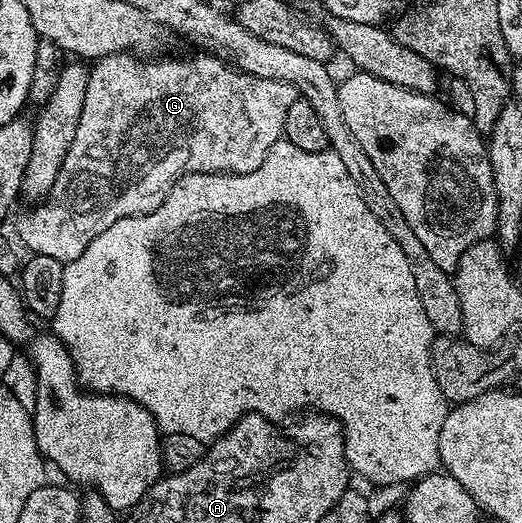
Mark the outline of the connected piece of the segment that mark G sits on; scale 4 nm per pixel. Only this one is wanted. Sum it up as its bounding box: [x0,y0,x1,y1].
[19,52,298,265]

